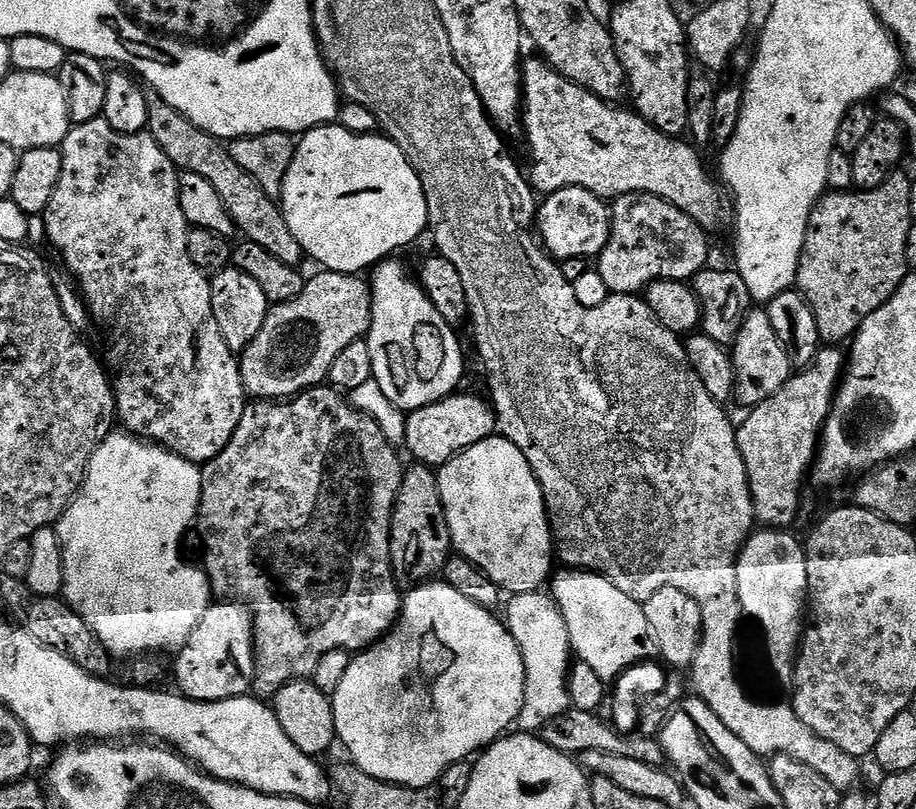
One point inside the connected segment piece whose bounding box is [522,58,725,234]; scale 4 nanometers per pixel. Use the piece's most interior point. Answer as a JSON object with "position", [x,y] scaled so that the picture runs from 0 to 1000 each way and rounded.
{"position":[628,173]}

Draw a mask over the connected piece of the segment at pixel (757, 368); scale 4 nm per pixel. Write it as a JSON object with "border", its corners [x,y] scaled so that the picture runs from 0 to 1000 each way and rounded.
{"border":[[[818,384],[812,392],[810,403],[803,414],[803,422],[797,428],[797,439],[803,459],[802,493],[820,507],[826,499],[836,497],[845,487],[849,487],[853,477],[867,464],[865,445],[858,438],[854,423],[849,423],[849,413],[845,413],[845,403],[841,403],[837,384]]]}

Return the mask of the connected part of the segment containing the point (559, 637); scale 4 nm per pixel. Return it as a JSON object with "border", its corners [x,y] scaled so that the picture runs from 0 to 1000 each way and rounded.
{"border":[[[597,731],[564,732],[556,742],[559,743],[552,760],[555,782],[561,794],[566,794],[566,803],[574,823],[574,848],[566,900],[567,904],[585,907],[594,901],[600,888],[621,879],[620,828],[627,811],[624,795],[618,764],[614,764],[606,742]]]}

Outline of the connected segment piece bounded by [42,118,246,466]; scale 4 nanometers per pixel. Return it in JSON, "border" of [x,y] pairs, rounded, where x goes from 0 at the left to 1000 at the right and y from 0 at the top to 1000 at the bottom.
{"border":[[[111,146],[80,153],[66,178],[64,185],[68,195],[68,220],[63,220],[63,230],[59,230],[59,245],[55,245],[50,260],[46,263],[48,287],[52,290],[53,299],[61,305],[62,314],[70,320],[71,329],[75,331],[73,335],[81,342],[85,360],[92,367],[92,379],[96,382],[99,399],[102,402],[105,399],[109,404],[110,413],[114,414],[111,445],[122,472],[122,485],[127,489],[127,512],[130,523],[145,539],[174,549],[175,553],[183,554],[190,561],[210,570],[211,574],[222,576],[245,555],[247,546],[251,546],[251,541],[255,541],[255,532],[260,532],[260,522],[264,522],[264,512],[269,503],[269,486],[264,477],[259,436],[253,435],[251,428],[247,428],[242,418],[242,408],[238,408],[238,397],[234,393],[231,347],[224,336],[216,334],[216,329],[212,329],[212,324],[207,324],[207,314],[203,309],[207,278],[203,265],[199,265],[199,255],[194,245],[197,213],[190,205],[190,200],[181,195],[177,180],[168,176],[168,171],[162,162],[133,166]]]}

